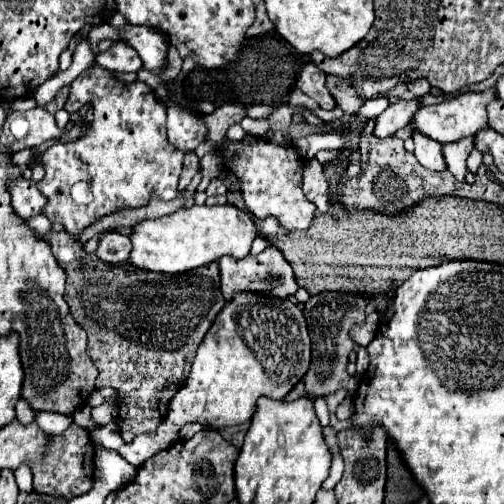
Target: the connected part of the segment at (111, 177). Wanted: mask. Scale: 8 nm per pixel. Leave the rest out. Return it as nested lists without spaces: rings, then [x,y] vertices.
[[[93,64],[71,82],[63,108],[71,114],[83,104],[93,106],[91,130],[79,140],[59,142],[43,152],[45,176],[37,186],[49,200],[43,214],[61,222],[73,236],[109,212],[145,206],[151,196],[173,200],[185,156],[167,140],[167,104],[153,98],[147,84],[119,82],[113,72]]]

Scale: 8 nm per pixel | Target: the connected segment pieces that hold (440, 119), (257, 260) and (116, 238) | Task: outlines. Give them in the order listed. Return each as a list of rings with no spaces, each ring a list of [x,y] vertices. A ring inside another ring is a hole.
[[[487,88],[483,92],[467,90],[467,92],[461,92],[457,96],[443,100],[437,106],[423,106],[413,116],[413,130],[421,132],[441,144],[453,142],[453,140],[459,140],[465,136],[475,136],[475,132],[479,132],[481,128],[487,128],[487,104],[491,104],[491,100],[497,100],[495,88]]]
[[[267,246],[261,254],[255,254],[255,256],[247,254],[243,260],[235,260],[233,256],[223,256],[219,260],[219,266],[221,266],[221,292],[225,300],[231,300],[235,292],[243,292],[243,290],[255,290],[277,298],[289,298],[299,288],[289,262],[275,246]]]
[[[103,232],[99,238],[99,246],[95,250],[95,256],[109,264],[119,264],[129,258],[131,242],[127,236],[119,232]]]

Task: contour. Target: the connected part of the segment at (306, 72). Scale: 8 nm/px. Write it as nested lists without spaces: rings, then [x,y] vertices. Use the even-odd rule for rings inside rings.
[[[307,62],[303,66],[303,70],[299,74],[299,80],[297,80],[297,88],[303,90],[309,98],[313,98],[323,110],[333,110],[335,108],[335,100],[329,94],[329,90],[325,88],[325,74],[313,62]]]

